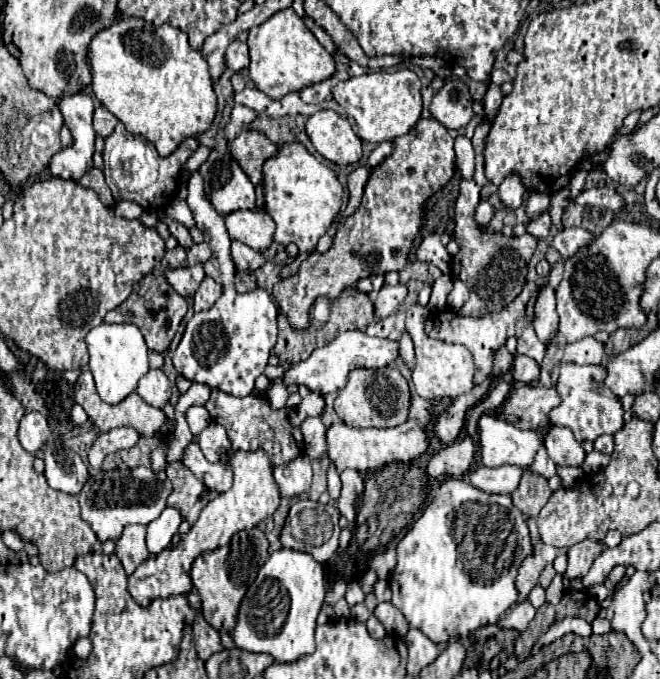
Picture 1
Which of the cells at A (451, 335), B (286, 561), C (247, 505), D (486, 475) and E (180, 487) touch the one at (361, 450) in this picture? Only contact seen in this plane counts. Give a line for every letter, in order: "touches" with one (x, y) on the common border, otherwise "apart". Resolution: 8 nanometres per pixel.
A: apart
B: apart
C: apart
D: apart
E: apart

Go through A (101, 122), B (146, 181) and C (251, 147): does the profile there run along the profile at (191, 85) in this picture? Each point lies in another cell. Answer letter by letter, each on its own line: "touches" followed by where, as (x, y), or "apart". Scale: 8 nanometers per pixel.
A: touches (111, 112)
B: touches (152, 143)
C: apart

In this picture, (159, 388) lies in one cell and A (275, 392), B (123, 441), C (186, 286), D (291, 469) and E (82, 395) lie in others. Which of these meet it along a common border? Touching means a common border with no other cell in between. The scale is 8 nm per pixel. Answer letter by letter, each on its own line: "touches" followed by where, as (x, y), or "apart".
A: apart
B: apart
C: apart
D: apart
E: touches (147, 402)

